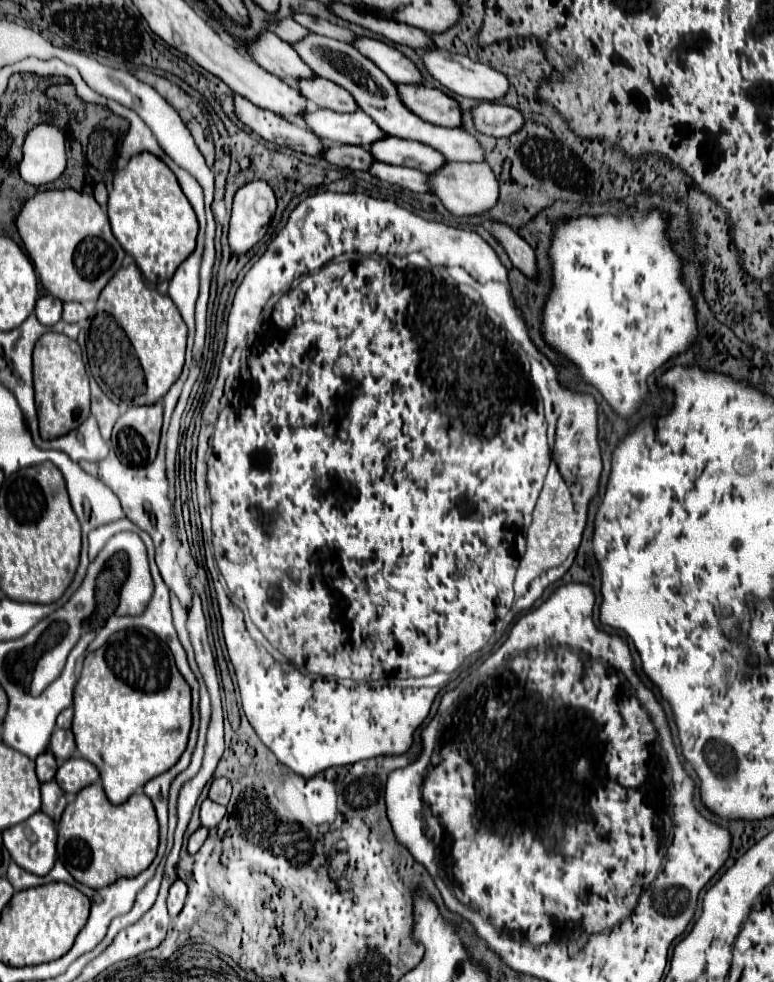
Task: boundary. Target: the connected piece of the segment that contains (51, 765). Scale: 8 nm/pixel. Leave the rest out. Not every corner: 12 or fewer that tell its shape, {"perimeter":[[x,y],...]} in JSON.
{"perimeter":[[49,751],[35,759],[37,779],[47,783],[55,777],[57,763]]}

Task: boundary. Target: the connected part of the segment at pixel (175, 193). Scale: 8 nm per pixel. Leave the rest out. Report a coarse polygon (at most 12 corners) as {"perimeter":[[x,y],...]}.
{"perimeter":[[137,153],[107,215],[151,283],[195,249],[195,211],[173,171]]}

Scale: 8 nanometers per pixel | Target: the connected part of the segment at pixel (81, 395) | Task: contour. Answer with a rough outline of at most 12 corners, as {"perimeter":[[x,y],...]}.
{"perimeter":[[41,335],[33,349],[39,433],[61,437],[89,417],[77,341]]}

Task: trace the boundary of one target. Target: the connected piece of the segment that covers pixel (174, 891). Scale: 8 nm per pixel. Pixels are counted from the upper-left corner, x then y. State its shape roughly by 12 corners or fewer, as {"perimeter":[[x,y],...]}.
{"perimeter":[[177,879],[169,887],[167,907],[175,917],[185,903],[187,885]]}

